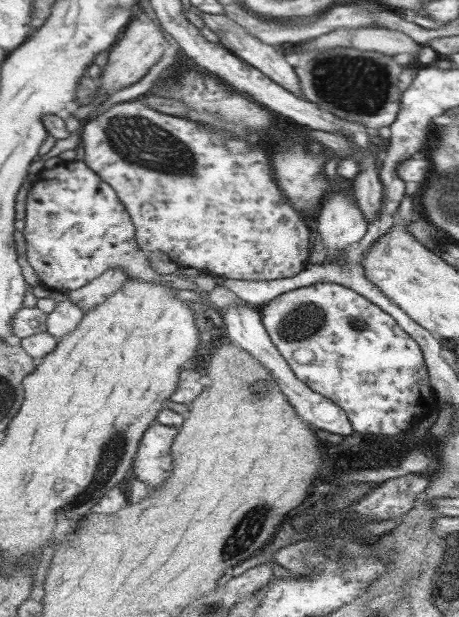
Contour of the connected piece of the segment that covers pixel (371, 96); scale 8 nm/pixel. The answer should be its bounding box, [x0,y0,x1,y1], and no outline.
[291,42,401,130]

